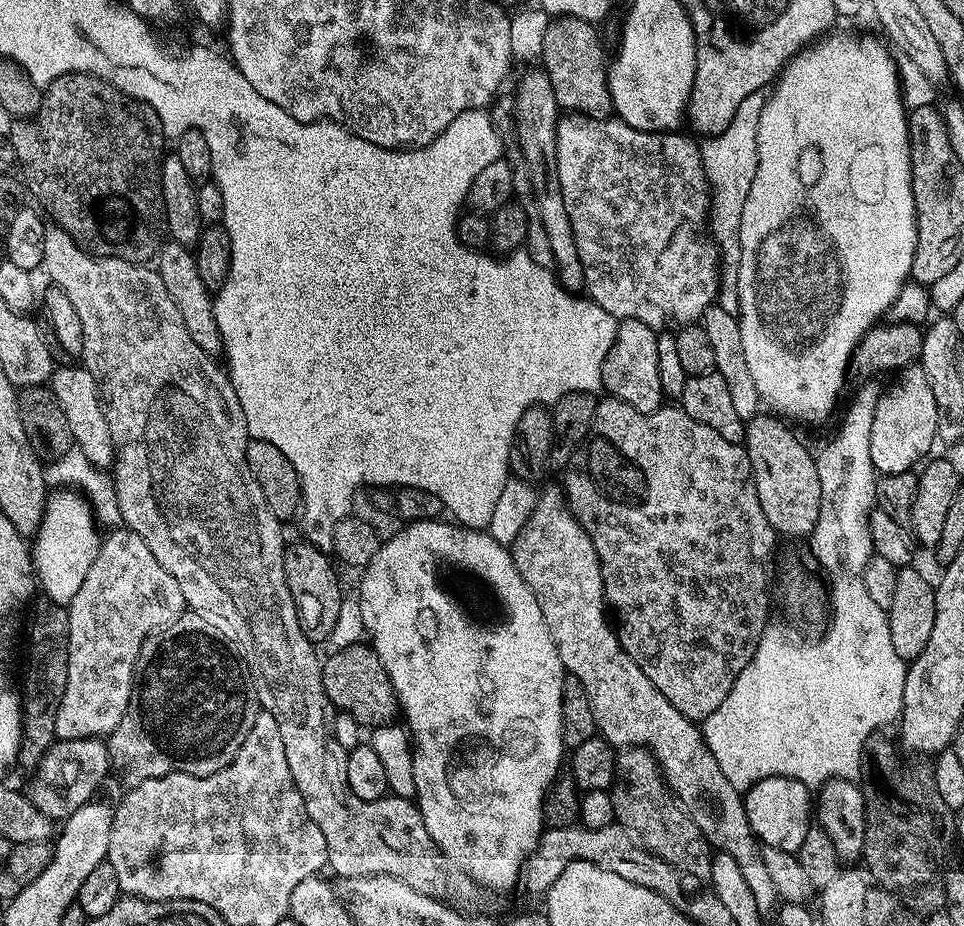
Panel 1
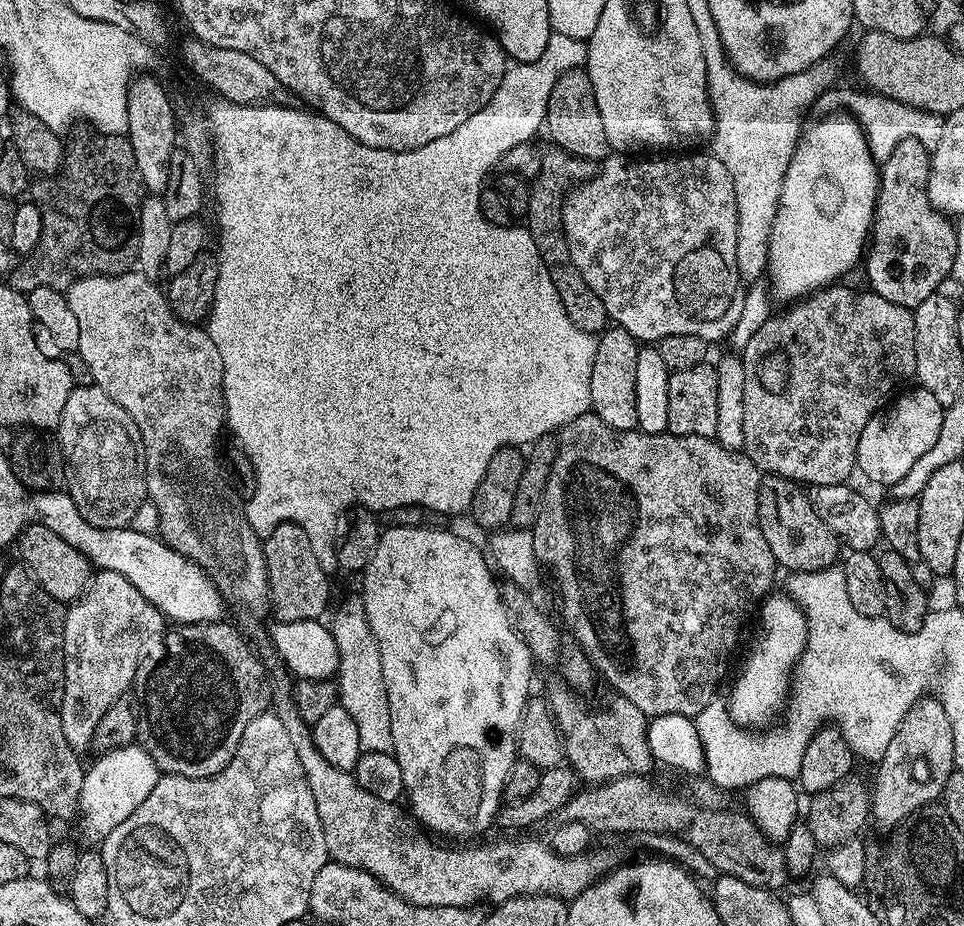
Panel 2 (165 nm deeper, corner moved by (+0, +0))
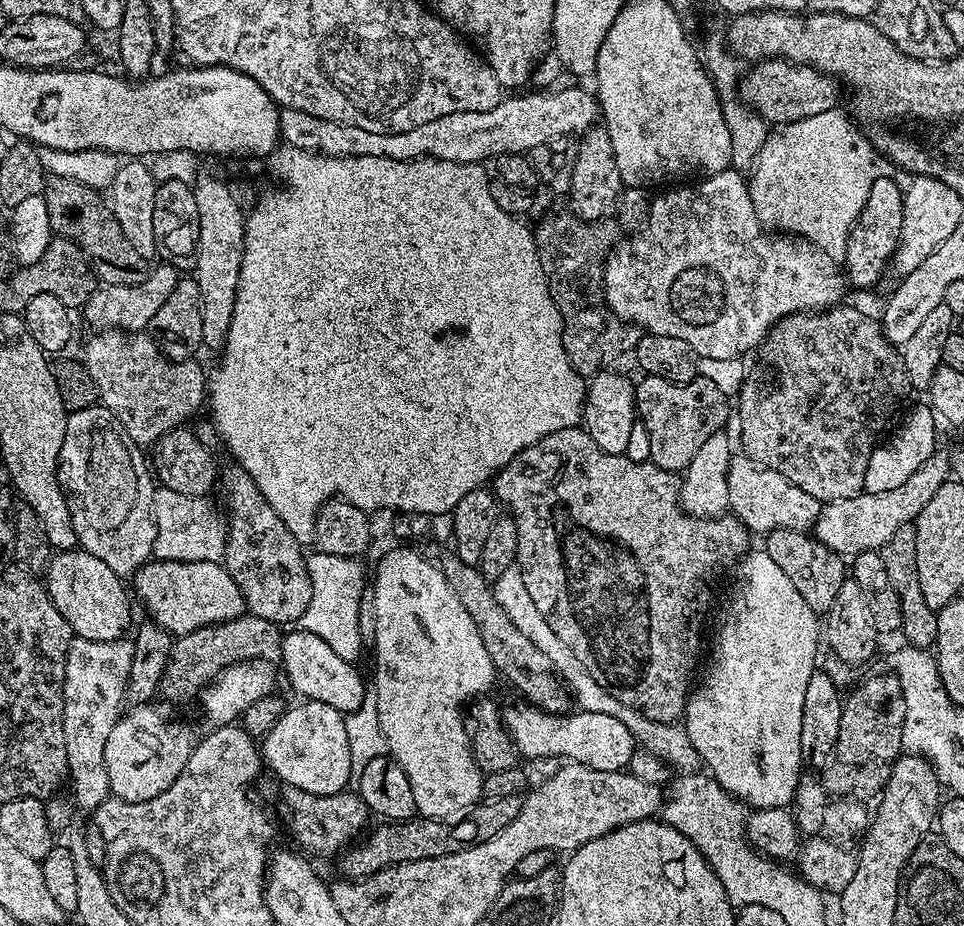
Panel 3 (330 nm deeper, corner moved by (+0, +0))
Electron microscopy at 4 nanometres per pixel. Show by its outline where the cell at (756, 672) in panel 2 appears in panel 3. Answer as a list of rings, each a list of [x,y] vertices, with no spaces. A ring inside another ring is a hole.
[[[749,551],[739,561],[739,568],[736,593],[716,632],[712,669],[701,684],[699,681],[693,687],[688,705],[684,707],[682,723],[707,771],[729,796],[739,798],[745,805],[752,804],[753,809],[788,808],[802,773],[802,698],[806,695],[810,674],[818,668],[816,651],[820,644],[822,648],[822,624],[816,621],[819,620],[817,612],[806,606],[806,598],[798,594],[798,586],[786,578],[786,573],[767,552]]]

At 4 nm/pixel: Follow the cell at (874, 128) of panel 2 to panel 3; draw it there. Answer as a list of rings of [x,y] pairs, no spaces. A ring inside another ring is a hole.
[[[838,108],[822,111],[773,129],[756,156],[749,179],[754,212],[766,230],[774,228],[773,231],[809,240],[837,262],[843,261],[850,230],[869,197],[870,187],[890,170],[887,159],[881,156],[859,125],[840,111]]]

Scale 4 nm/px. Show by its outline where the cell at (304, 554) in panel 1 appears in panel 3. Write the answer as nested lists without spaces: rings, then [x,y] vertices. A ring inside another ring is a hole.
[[[232,462],[229,465],[218,480],[228,499],[228,540],[222,564],[238,584],[251,615],[281,626],[295,625],[306,614],[312,594],[305,549],[296,541],[294,534],[286,530],[286,522],[282,522],[274,506],[266,502],[254,478],[250,478],[239,464]]]

